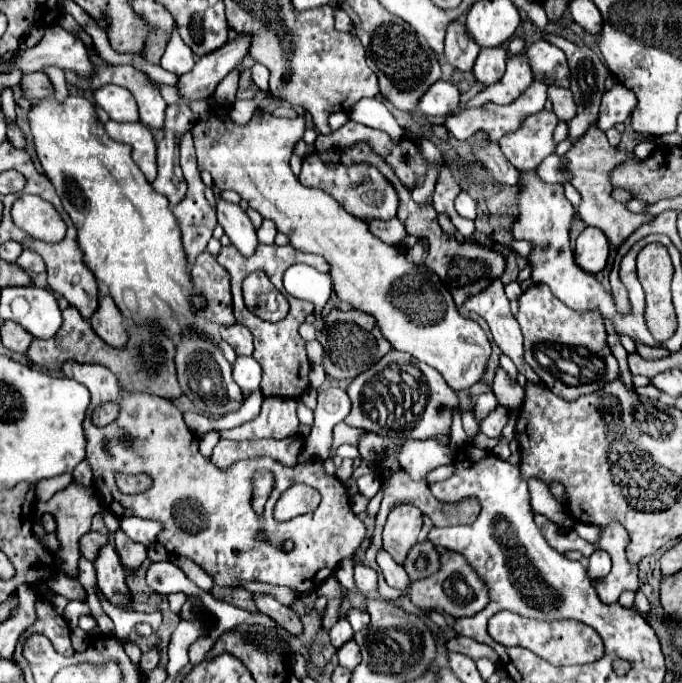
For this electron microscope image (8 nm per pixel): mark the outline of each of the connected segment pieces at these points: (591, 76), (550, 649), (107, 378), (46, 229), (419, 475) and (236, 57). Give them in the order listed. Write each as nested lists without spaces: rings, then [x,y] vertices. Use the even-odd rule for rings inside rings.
[[[552,35],[552,43],[566,53],[568,65],[572,71],[570,91],[574,93],[576,103],[580,105],[580,115],[576,115],[572,121],[568,121],[568,131],[570,131],[568,139],[576,139],[576,137],[580,137],[580,133],[584,133],[584,129],[588,129],[588,121],[598,121],[598,107],[600,107],[600,99],[604,95],[604,81],[610,73],[608,73],[608,67],[600,61],[600,57],[590,47],[578,47],[558,35]]]
[[[500,611],[488,621],[488,633],[499,644],[505,647],[521,646],[527,648],[552,665],[592,663],[592,661],[600,659],[604,653],[604,645],[600,641],[600,635],[592,627],[588,627],[576,619],[560,619],[548,622],[526,619],[526,617],[508,613],[508,611]],[[566,647],[576,647],[576,659],[560,659],[564,651],[570,651]]]
[[[66,363],[62,367],[62,371],[66,377],[76,379],[78,383],[88,387],[88,391],[92,393],[92,405],[90,407],[104,405],[106,401],[116,401],[122,407],[118,419],[106,427],[96,427],[92,423],[92,417],[88,417],[84,421],[84,425],[86,425],[84,431],[88,437],[86,461],[92,467],[94,489],[98,491],[104,507],[110,513],[114,513],[116,517],[138,515],[144,519],[156,519],[156,521],[164,523],[164,531],[160,533],[158,541],[166,547],[166,551],[172,555],[190,557],[202,569],[206,569],[220,587],[238,587],[238,581],[244,579],[244,581],[266,581],[272,585],[286,585],[286,587],[294,589],[298,595],[308,593],[310,589],[316,591],[318,585],[332,575],[338,561],[344,557],[352,557],[356,553],[358,545],[362,543],[362,539],[366,537],[366,527],[352,513],[350,499],[346,495],[344,485],[336,477],[326,475],[320,461],[306,461],[306,463],[298,463],[294,467],[284,467],[270,457],[256,457],[256,459],[248,459],[248,461],[238,461],[230,469],[220,471],[210,463],[210,459],[204,459],[198,453],[198,437],[186,427],[182,413],[170,401],[156,397],[156,395],[148,395],[148,393],[124,393],[124,391],[120,391],[114,373],[110,373],[110,369],[106,369],[106,367],[86,369],[86,365],[80,365],[80,363]],[[106,441],[110,441],[110,453],[104,451]],[[258,469],[268,469],[274,473],[274,487],[272,487],[272,493],[266,501],[262,519],[258,519],[256,513],[252,511],[252,489],[254,489],[252,477]],[[114,471],[122,471],[128,475],[148,473],[154,477],[154,485],[152,485],[152,489],[148,489],[140,495],[124,495],[118,491],[118,487],[114,483]],[[294,483],[306,483],[306,485],[314,487],[316,491],[320,491],[322,505],[318,505],[316,511],[306,513],[306,515],[298,515],[290,521],[276,521],[274,519],[274,505],[276,505],[278,497],[288,487],[292,487]],[[258,531],[264,531],[268,535],[268,545],[266,545],[266,541],[258,539]],[[286,539],[294,541],[294,549],[290,553],[286,553],[282,549],[282,543]]]
[[[36,195],[18,197],[12,207],[12,219],[26,233],[48,243],[62,241],[66,233],[66,225],[60,213],[48,201]]]
[[[436,439],[428,441],[406,441],[398,453],[402,467],[416,481],[426,481],[428,473],[440,465],[454,461],[454,451]]]
[[[240,33],[220,49],[198,57],[194,69],[180,77],[178,89],[186,99],[202,99],[214,93],[216,85],[248,55],[252,43],[250,33]]]

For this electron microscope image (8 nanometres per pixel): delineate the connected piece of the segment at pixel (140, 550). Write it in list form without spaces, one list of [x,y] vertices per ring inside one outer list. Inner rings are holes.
[[[122,529],[116,531],[116,551],[120,555],[122,565],[130,569],[136,569],[146,559],[146,545],[132,541]]]

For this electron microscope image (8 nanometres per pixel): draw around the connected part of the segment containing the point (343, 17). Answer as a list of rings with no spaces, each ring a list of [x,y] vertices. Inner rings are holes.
[[[334,7],[334,21],[336,21],[336,29],[340,29],[340,31],[350,31],[352,29],[352,23],[350,23],[350,17],[342,11],[342,9],[338,9],[338,7]]]

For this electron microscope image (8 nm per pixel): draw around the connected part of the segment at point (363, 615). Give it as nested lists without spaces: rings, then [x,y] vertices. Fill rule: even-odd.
[[[348,609],[348,613],[346,613],[346,619],[350,621],[350,625],[352,625],[352,629],[354,631],[360,631],[362,627],[366,627],[368,625],[368,621],[370,621],[370,617],[368,617],[368,613],[366,611],[358,611],[358,609]]]

